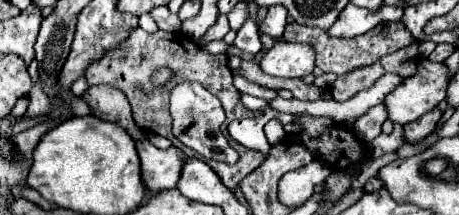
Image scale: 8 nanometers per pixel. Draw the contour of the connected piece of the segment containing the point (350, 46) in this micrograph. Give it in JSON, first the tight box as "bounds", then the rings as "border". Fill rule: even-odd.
{"bounds":[283,20,415,76],"border":[[[289,20],[287,28],[285,28],[285,34],[283,34],[283,40],[311,44],[315,48],[315,54],[317,54],[317,66],[323,72],[333,72],[333,74],[341,76],[341,74],[347,74],[347,72],[351,72],[355,68],[369,66],[369,64],[377,62],[381,56],[385,56],[385,54],[391,54],[395,50],[401,50],[401,48],[409,46],[415,38],[411,36],[411,32],[401,22],[383,22],[383,24],[377,24],[373,30],[365,32],[361,36],[355,36],[355,38],[331,38],[321,28],[305,28],[305,26],[293,24]]]}

